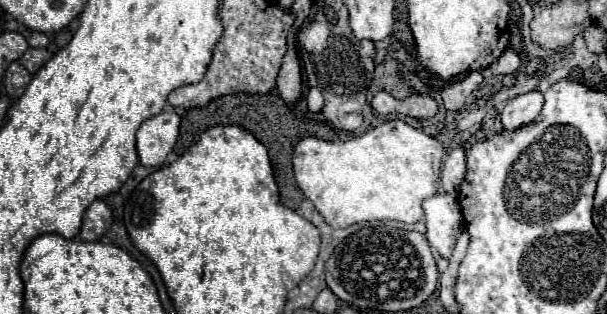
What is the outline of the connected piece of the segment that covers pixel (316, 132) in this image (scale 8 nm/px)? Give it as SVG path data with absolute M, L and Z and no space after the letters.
M270 91L266 95L252 95L252 93L232 93L226 97L218 97L214 101L210 101L206 107L202 109L190 109L182 115L182 125L180 125L180 137L176 143L176 153L184 153L192 141L204 133L206 129L214 127L214 125L238 125L248 129L260 143L264 143L270 151L270 159L272 159L272 167L274 167L274 175L276 175L276 183L278 183L280 199L286 207L290 209L298 209L304 195L296 185L294 179L294 171L292 171L292 151L294 145L298 141L302 141L304 137L312 135L312 137L326 137L330 141L338 139L336 131L328 125L328 123L320 123L320 121L310 121L306 123L304 119L296 117L290 107L282 101L282 97L276 91Z

